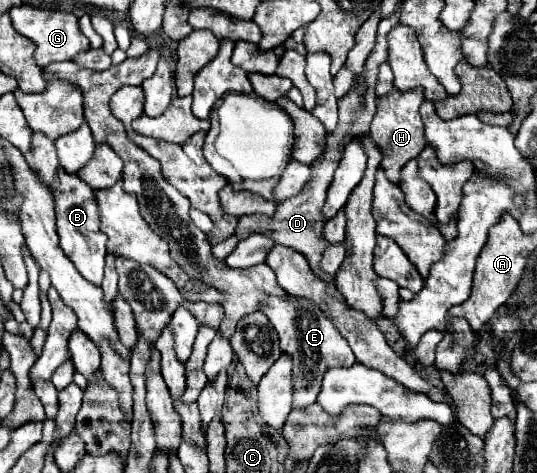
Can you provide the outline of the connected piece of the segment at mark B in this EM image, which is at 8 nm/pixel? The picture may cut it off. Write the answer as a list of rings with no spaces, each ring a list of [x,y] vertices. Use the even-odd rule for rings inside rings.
[[[59,168],[59,180],[61,180],[59,192],[55,194],[59,246],[87,282],[101,286],[103,268],[105,268],[105,254],[107,254],[107,250],[105,250],[107,236],[99,228],[101,226],[101,214],[99,214],[97,198],[93,194],[93,190],[85,182],[79,180],[79,176],[67,174],[63,168]]]

